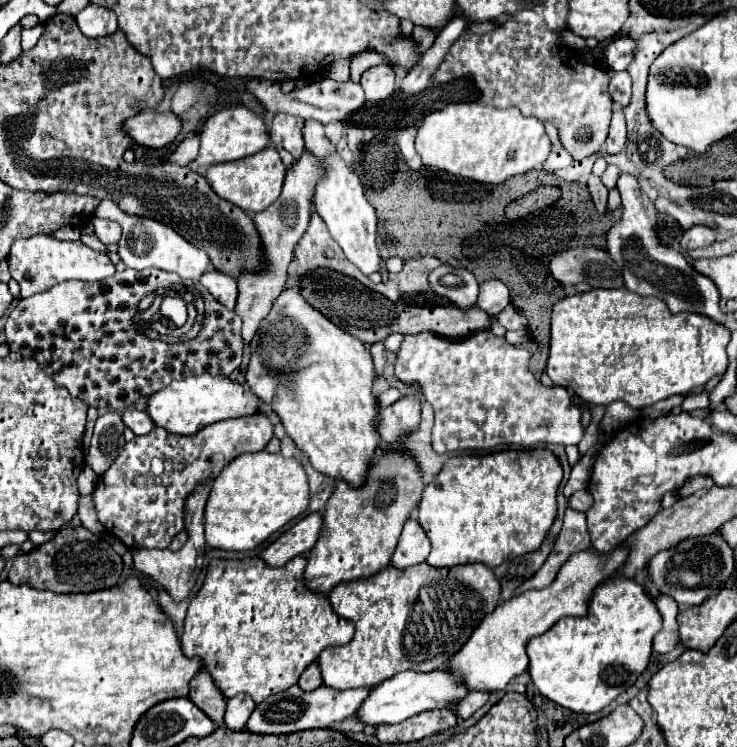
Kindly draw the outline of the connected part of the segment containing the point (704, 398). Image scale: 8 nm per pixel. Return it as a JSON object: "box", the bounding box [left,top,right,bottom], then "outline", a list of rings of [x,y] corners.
{"box":[681,392,709,412],"outline":[[[703,392],[703,394],[695,394],[695,396],[687,396],[685,402],[681,404],[681,408],[687,412],[687,410],[697,410],[697,408],[709,408],[709,394]]]}

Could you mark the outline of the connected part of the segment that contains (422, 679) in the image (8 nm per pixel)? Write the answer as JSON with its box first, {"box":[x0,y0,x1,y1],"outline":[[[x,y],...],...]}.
{"box":[355,670,467,726],"outline":[[[435,670],[431,674],[411,674],[411,672],[399,672],[393,678],[383,680],[379,686],[371,688],[369,696],[361,702],[361,706],[355,712],[355,718],[369,726],[381,726],[381,724],[397,724],[405,718],[411,718],[423,710],[433,708],[445,708],[449,702],[459,700],[467,694],[461,680],[451,676],[447,670]]]}

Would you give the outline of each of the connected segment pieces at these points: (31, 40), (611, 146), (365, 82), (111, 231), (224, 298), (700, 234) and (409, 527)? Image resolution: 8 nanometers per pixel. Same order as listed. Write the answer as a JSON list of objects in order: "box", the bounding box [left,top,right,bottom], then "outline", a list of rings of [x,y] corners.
[{"box":[23,22,45,50],"outline":[[[39,22],[37,26],[33,26],[33,28],[27,28],[27,30],[23,30],[23,50],[29,50],[29,48],[33,48],[35,44],[37,44],[37,40],[39,40],[39,36],[43,34],[43,30],[45,30],[45,24],[43,22]]]},{"box":[605,106,627,154],"outline":[[[615,106],[613,116],[611,116],[611,128],[609,128],[609,136],[605,140],[605,152],[607,154],[617,154],[627,140],[627,128],[625,128],[625,116],[623,110]]]},{"box":[361,66,395,102],"outline":[[[371,66],[361,74],[361,86],[369,102],[381,102],[395,90],[395,72],[391,66]]]},{"box":[93,218,121,244],"outline":[[[93,218],[93,226],[95,226],[95,236],[105,244],[117,244],[121,238],[121,226],[115,220],[99,220]]]},{"box":[201,270,237,310],"outline":[[[209,270],[207,274],[203,274],[201,284],[217,298],[217,302],[221,302],[225,308],[233,310],[235,302],[237,302],[237,280],[225,274],[219,274],[217,270]]]},{"box":[681,224,715,250],"outline":[[[701,224],[685,230],[681,236],[681,248],[685,248],[685,250],[705,248],[705,246],[711,246],[713,242],[715,242],[715,230],[701,226]]]},{"box":[391,518,431,570],"outline":[[[409,518],[403,526],[403,532],[399,536],[399,544],[395,548],[395,554],[391,558],[391,566],[405,570],[409,566],[415,566],[419,562],[425,562],[431,552],[431,544],[423,528],[419,526],[417,518]]]}]

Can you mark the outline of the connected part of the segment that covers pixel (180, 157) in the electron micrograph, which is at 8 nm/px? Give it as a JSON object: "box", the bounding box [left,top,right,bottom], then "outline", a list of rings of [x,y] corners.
{"box":[167,134,199,166],"outline":[[[189,134],[187,138],[181,140],[177,150],[167,156],[167,160],[175,162],[179,166],[187,166],[191,160],[195,160],[197,152],[199,152],[199,136],[197,134]]]}

